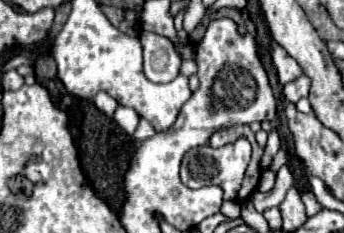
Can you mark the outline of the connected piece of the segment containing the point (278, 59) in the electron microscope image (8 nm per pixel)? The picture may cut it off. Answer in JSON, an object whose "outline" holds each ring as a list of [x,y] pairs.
{"outline":[[[274,45],[272,61],[274,61],[274,67],[278,71],[278,79],[280,79],[282,85],[286,85],[286,83],[298,79],[298,75],[302,75],[300,65],[280,45]]]}

